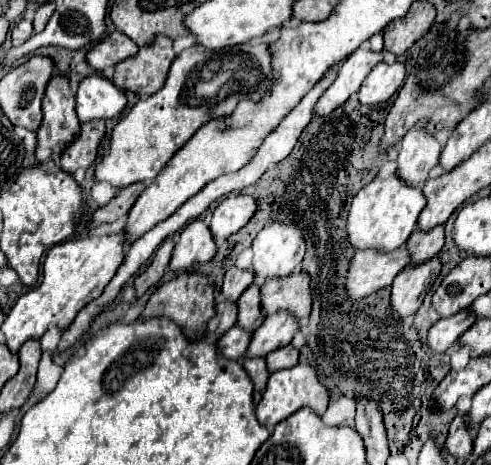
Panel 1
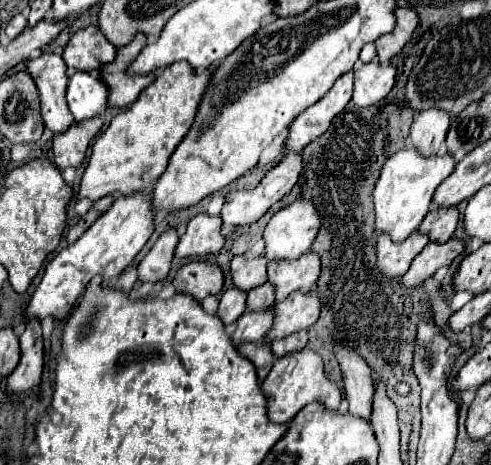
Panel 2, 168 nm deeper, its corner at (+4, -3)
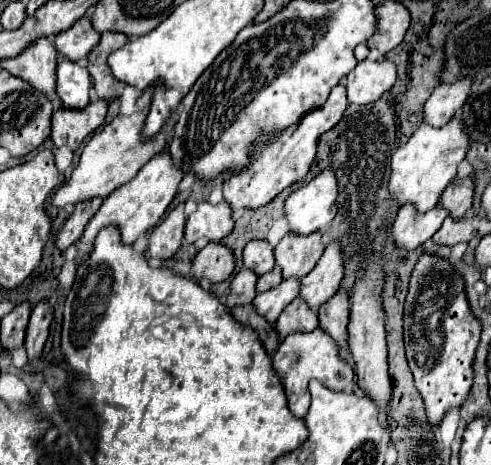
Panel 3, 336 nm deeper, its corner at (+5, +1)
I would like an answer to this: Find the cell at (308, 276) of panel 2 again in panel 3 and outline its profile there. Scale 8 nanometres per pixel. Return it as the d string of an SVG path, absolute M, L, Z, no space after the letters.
M289 231L275 247L275 261L283 269L283 279L305 277L313 271L323 251L323 233L311 233L301 237L299 233Z

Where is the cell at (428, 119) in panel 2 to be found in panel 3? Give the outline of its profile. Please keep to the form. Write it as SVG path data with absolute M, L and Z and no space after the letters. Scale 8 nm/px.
M465 77L465 81L453 81L453 85L437 85L433 95L425 103L423 117L433 127L443 127L453 113L457 115L461 111L461 105L467 101L471 93L471 81Z

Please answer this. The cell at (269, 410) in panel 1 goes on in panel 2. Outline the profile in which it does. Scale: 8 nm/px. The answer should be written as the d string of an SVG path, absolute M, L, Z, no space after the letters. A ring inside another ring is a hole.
M302 349L296 351L292 355L286 355L282 359L274 361L272 371L268 373L268 377L262 383L262 391L268 399L268 419L274 423L288 423L304 405L308 403L322 403L324 407L336 411L340 405L340 389L334 381L330 381L324 373L324 363L320 359L318 353L310 351L310 349ZM290 359L296 359L296 365L290 373L286 373L286 367L290 363Z

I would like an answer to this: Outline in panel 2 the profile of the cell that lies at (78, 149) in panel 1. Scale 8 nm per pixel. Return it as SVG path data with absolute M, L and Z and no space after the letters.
M92 117L92 119L76 121L70 125L66 133L56 135L52 151L54 151L54 163L58 165L58 169L60 171L66 167L78 169L86 157L88 145L100 133L100 129L102 129L102 119Z

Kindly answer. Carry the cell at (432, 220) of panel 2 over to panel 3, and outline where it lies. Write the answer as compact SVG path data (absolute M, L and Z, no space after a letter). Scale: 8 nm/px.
M467 175L465 179L455 179L453 183L449 183L449 187L443 191L439 203L445 209L449 209L451 217L459 219L471 209L473 197L475 197L475 177Z

